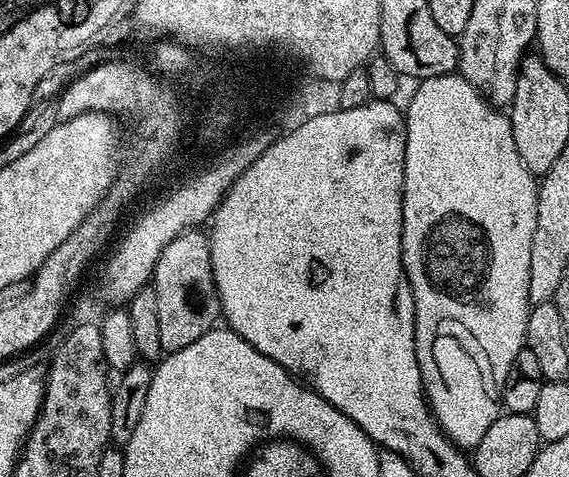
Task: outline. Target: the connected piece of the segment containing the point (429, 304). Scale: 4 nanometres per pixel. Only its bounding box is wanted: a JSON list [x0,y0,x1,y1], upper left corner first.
[402,72,539,451]

